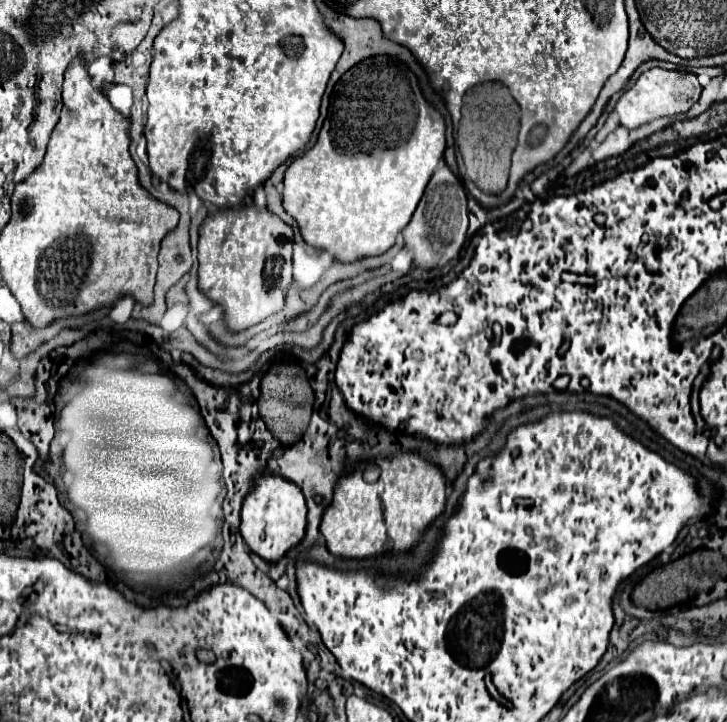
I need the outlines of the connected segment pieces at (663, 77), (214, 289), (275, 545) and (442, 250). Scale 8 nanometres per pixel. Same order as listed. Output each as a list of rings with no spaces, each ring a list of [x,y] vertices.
[[[653,67],[645,73],[641,73],[637,83],[621,95],[621,99],[617,101],[615,111],[619,113],[621,125],[625,125],[627,129],[635,129],[635,127],[639,127],[643,123],[649,123],[657,117],[689,111],[691,105],[699,99],[699,95],[701,95],[701,85],[699,85],[695,73]]]
[[[253,201],[241,209],[219,209],[207,215],[199,227],[199,289],[225,307],[225,321],[231,331],[243,331],[283,307],[285,289],[291,283],[293,227],[269,209],[259,209]]]
[[[257,473],[251,493],[247,493],[241,509],[241,535],[247,547],[265,561],[279,561],[287,549],[297,545],[305,535],[307,505],[301,489],[285,477],[273,473]]]
[[[441,161],[439,167],[435,169],[433,177],[429,179],[425,197],[421,197],[421,201],[413,213],[413,219],[409,221],[409,225],[403,231],[405,247],[413,251],[413,263],[423,269],[433,269],[433,267],[441,267],[447,261],[451,261],[453,257],[457,257],[463,247],[463,241],[465,241],[467,225],[469,225],[469,219],[467,219],[465,187],[459,181],[459,177],[447,167],[447,163]]]

